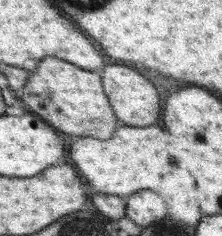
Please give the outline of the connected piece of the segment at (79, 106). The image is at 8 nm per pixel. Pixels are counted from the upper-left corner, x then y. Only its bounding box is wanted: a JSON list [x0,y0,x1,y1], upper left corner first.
[19,58,121,141]

